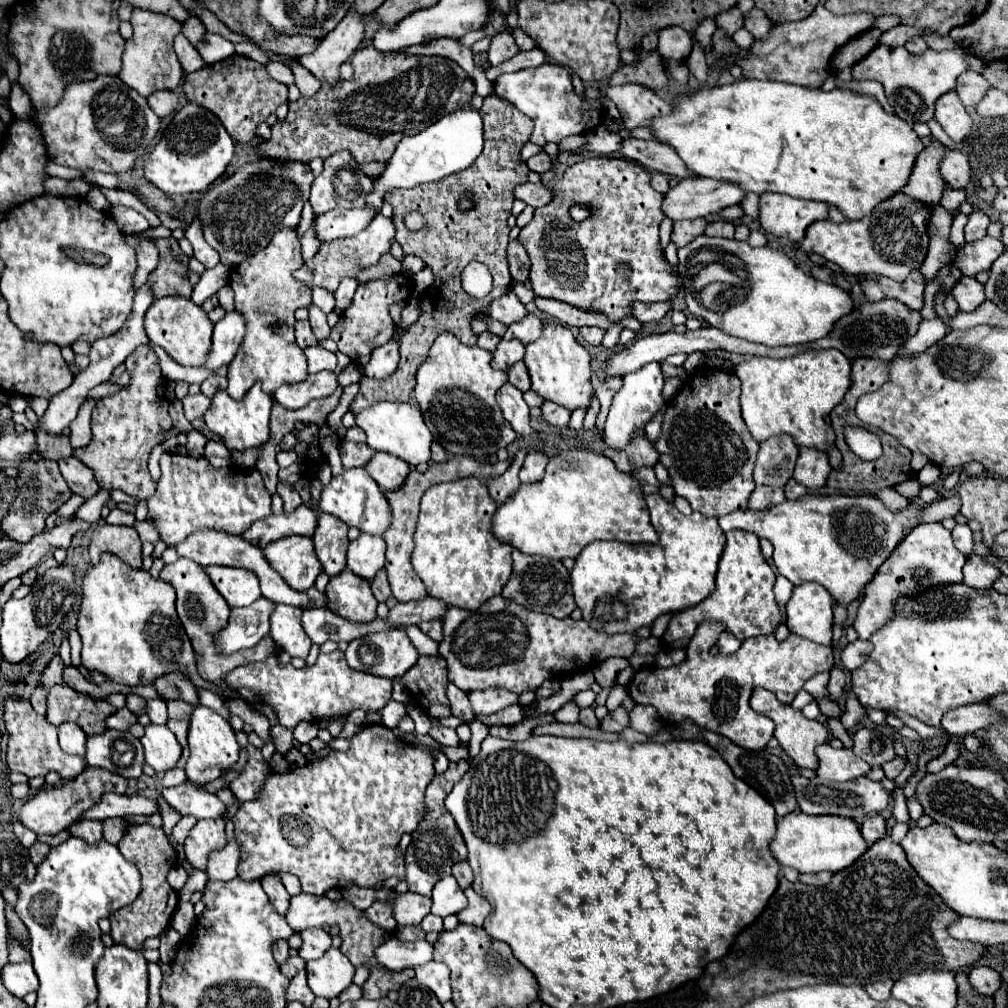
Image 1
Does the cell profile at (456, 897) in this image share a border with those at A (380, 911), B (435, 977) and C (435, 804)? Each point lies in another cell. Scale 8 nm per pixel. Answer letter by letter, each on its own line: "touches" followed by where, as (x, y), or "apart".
A: apart
B: apart
C: touches (438, 881)

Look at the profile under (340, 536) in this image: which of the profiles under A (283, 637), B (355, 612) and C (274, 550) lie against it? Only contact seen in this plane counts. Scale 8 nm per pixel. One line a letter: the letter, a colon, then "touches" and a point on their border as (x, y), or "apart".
A: apart
B: touches (339, 573)
C: touches (316, 555)

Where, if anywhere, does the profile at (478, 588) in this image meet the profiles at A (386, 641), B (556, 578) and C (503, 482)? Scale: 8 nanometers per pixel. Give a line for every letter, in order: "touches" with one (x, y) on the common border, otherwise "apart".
A: apart
B: touches (510, 573)
C: touches (490, 495)

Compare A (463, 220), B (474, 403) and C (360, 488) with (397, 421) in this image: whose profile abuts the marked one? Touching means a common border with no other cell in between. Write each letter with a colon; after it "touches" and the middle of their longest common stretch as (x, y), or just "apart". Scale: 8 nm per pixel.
A: touches (383, 400)
B: touches (424, 421)
C: apart

